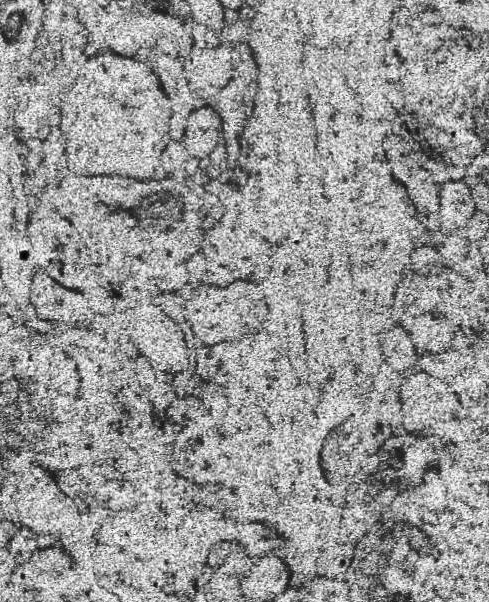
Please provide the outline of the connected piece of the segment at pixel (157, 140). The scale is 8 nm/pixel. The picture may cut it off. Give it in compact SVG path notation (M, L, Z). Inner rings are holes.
M101 49L79 67L79 75L71 89L61 93L59 113L59 129L67 139L63 161L71 175L123 175L143 179L159 167L159 155L169 145L171 99L161 87L155 69L141 61L123 57L113 49Z

